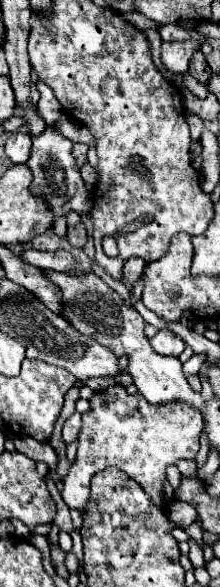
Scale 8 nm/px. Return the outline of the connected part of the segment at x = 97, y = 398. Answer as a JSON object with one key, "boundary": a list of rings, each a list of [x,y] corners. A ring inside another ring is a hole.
{"boundary":[[[122,385],[106,387],[98,393],[94,393],[88,401],[90,401],[90,411],[82,415],[82,429],[78,435],[78,455],[64,479],[62,499],[66,501],[66,505],[70,509],[84,511],[84,505],[86,505],[88,493],[90,493],[90,479],[106,467],[118,467],[133,480],[138,481],[142,485],[142,489],[152,497],[152,501],[158,507],[162,507],[164,501],[160,499],[160,487],[166,477],[166,467],[176,463],[178,459],[194,459],[200,449],[198,437],[204,427],[202,413],[186,401],[166,401],[166,403],[152,405],[140,393],[128,395]]]}

